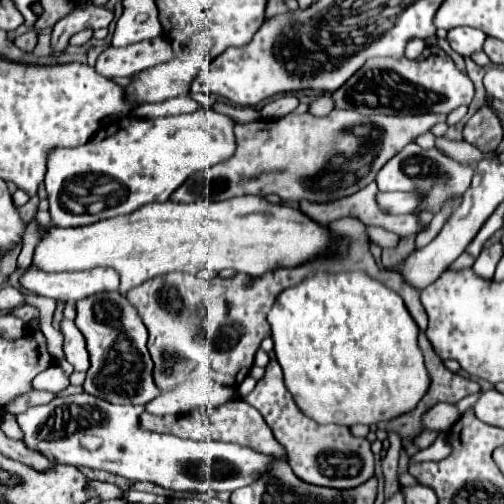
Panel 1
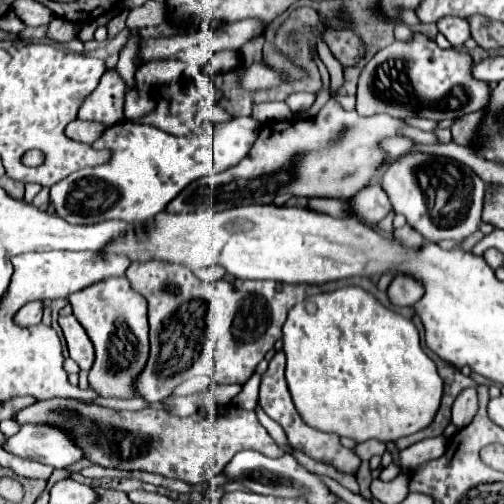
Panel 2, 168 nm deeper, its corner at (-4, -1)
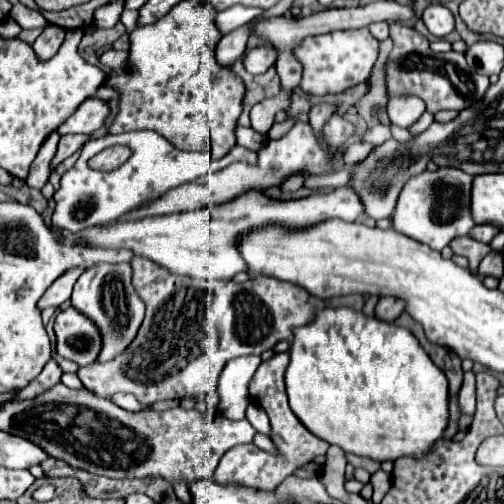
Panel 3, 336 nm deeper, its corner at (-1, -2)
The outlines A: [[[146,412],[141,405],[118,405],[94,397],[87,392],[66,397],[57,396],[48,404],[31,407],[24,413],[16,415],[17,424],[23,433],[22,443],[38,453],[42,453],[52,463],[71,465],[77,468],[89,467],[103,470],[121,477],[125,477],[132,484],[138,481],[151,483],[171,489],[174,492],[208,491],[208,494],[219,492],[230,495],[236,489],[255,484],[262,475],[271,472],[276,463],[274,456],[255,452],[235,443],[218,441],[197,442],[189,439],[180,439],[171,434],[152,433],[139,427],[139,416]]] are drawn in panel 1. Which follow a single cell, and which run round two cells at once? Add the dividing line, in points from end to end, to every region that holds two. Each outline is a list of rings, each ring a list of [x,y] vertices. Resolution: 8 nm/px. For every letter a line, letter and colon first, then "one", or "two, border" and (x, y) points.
A: one

